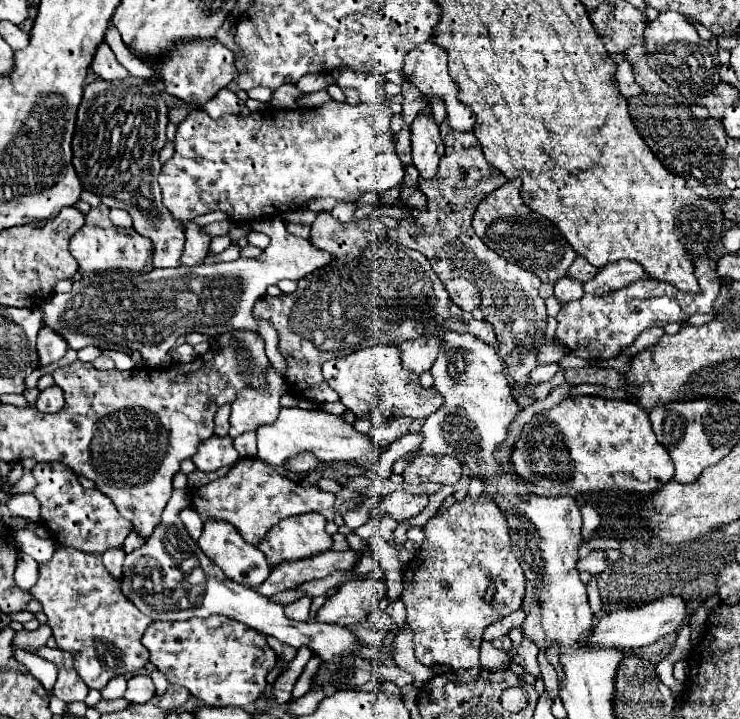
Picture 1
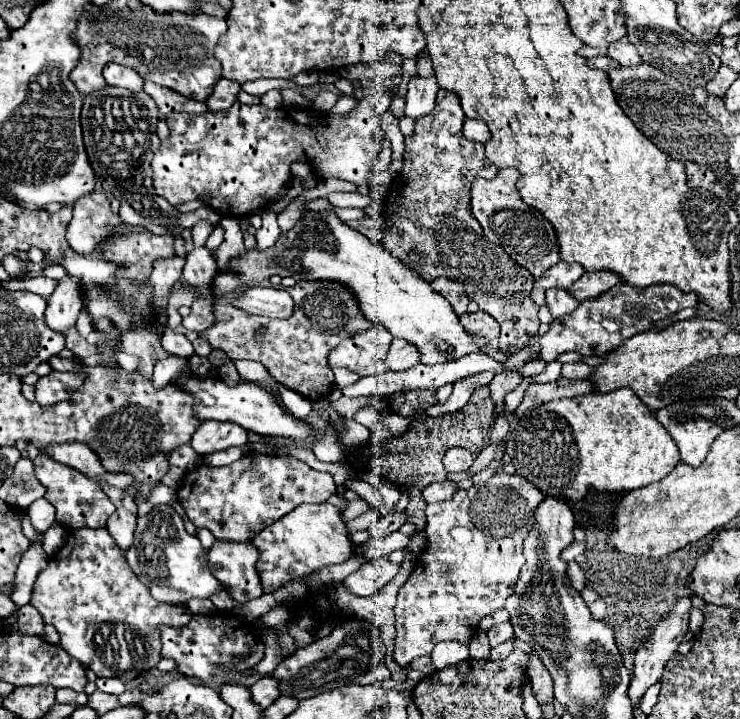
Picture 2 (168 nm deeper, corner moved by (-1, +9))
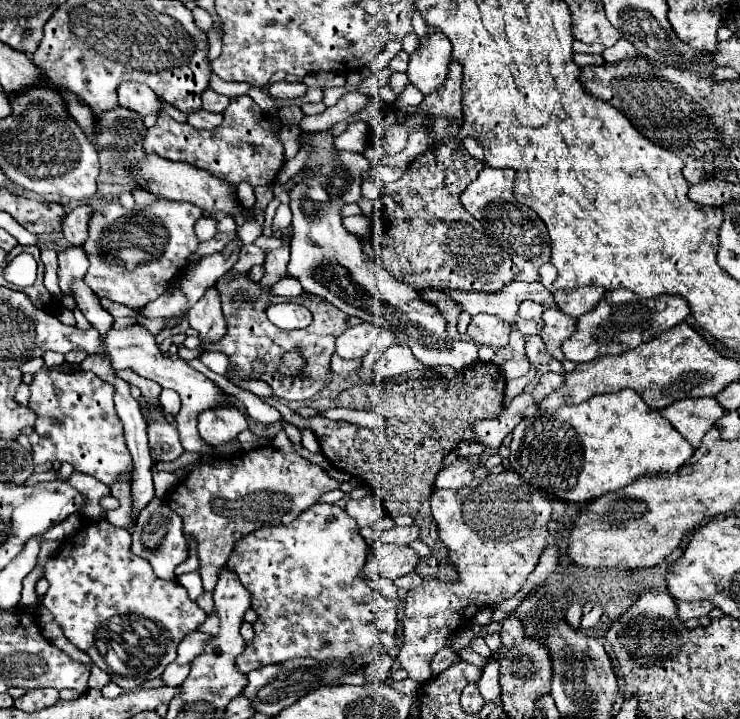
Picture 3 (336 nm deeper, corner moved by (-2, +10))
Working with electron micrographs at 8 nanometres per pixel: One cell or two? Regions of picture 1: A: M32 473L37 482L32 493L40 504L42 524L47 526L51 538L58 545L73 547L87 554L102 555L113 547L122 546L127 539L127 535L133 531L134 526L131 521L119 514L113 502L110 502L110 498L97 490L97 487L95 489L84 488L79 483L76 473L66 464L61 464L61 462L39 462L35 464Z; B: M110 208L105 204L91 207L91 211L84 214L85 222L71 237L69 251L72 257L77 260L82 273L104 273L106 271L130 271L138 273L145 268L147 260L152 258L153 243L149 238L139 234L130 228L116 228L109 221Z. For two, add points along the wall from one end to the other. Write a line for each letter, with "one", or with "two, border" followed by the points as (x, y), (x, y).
A: one
B: one

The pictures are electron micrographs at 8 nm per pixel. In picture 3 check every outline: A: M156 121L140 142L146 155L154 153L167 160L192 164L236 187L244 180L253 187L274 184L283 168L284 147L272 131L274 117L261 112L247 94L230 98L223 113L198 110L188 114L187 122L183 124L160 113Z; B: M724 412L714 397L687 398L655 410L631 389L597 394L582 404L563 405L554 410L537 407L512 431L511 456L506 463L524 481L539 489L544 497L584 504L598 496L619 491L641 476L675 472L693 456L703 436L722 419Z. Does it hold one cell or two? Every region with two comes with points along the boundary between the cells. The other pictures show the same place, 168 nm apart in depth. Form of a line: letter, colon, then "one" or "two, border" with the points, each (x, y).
A: two, border (223, 113), (222, 122), (212, 129), (201, 129), (186, 123)
B: two, border (657, 411), (677, 430), (694, 449)

